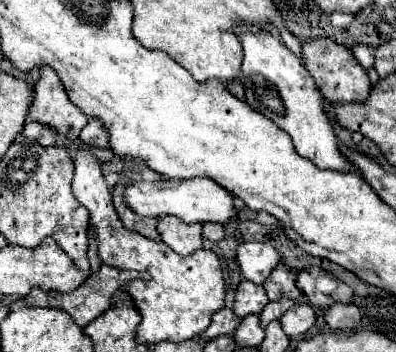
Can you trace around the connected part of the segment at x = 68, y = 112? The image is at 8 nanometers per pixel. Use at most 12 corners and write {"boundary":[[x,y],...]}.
{"boundary":[[42,66],[28,120],[78,138],[88,118]]}

